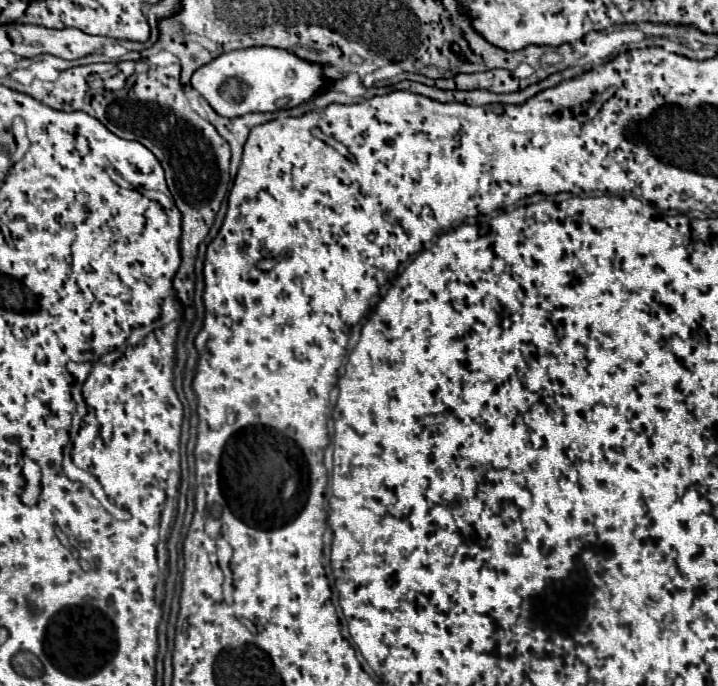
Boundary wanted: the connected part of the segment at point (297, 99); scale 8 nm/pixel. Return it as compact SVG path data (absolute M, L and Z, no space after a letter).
M254 46L226 52L198 68L192 76L192 86L220 116L236 118L248 112L274 112L282 106L298 106L326 86L326 76L322 64L306 64L306 60L298 60L290 50Z

